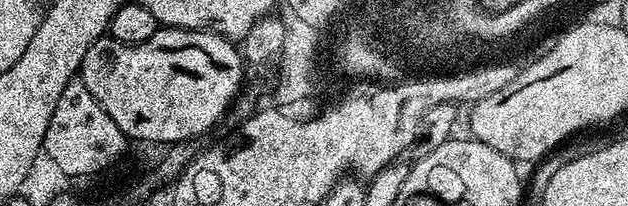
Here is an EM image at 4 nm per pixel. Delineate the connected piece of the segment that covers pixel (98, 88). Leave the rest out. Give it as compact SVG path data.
M163 27L149 41L141 45L125 45L116 39L104 37L85 53L81 68L83 84L93 97L117 121L128 140L168 143L183 143L203 135L223 114L235 99L243 83L244 56L240 48L224 35L215 31L186 31L183 27Z

